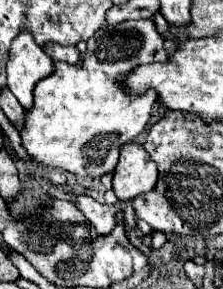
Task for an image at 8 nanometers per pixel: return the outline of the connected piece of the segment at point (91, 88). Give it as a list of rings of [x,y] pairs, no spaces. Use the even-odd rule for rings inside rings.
[[[149,19],[103,27],[87,41],[87,51],[81,55],[77,65],[55,61],[55,71],[35,85],[33,107],[31,111],[25,111],[23,125],[17,127],[21,135],[21,145],[25,147],[29,157],[45,167],[59,167],[81,177],[101,177],[105,173],[111,173],[117,165],[121,145],[133,141],[145,129],[151,109],[157,101],[155,91],[145,91],[139,97],[127,95],[119,85],[119,77],[143,63],[153,61],[167,61],[167,51],[163,47],[161,35]]]

